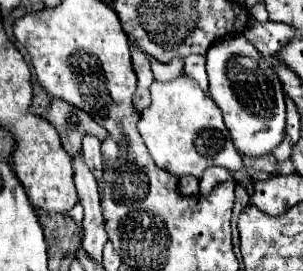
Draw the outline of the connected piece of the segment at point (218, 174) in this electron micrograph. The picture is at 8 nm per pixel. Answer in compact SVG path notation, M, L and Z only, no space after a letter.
M213 166L213 168L207 168L207 172L203 174L203 178L199 180L199 194L201 196L207 196L215 186L219 186L219 182L235 182L233 174L229 170L223 170L219 166Z

